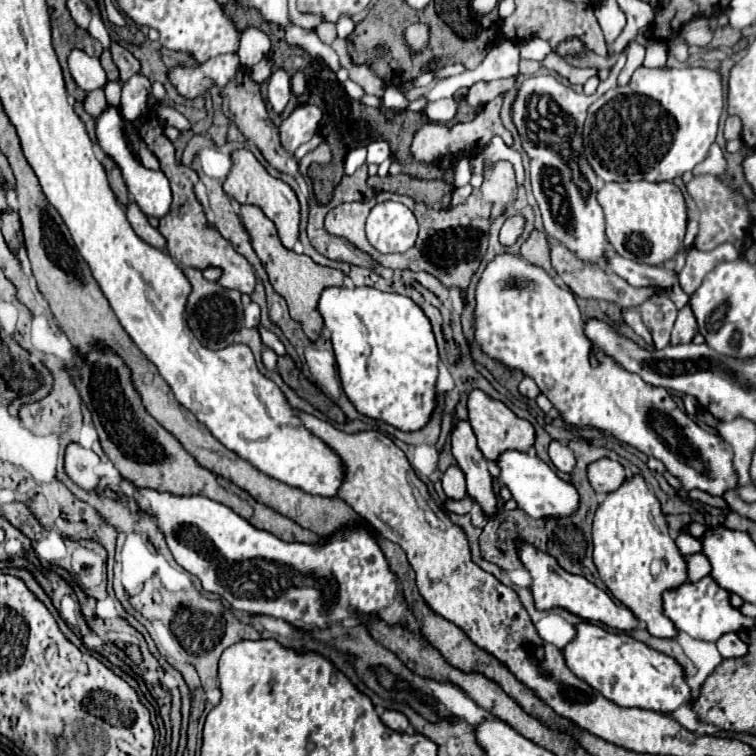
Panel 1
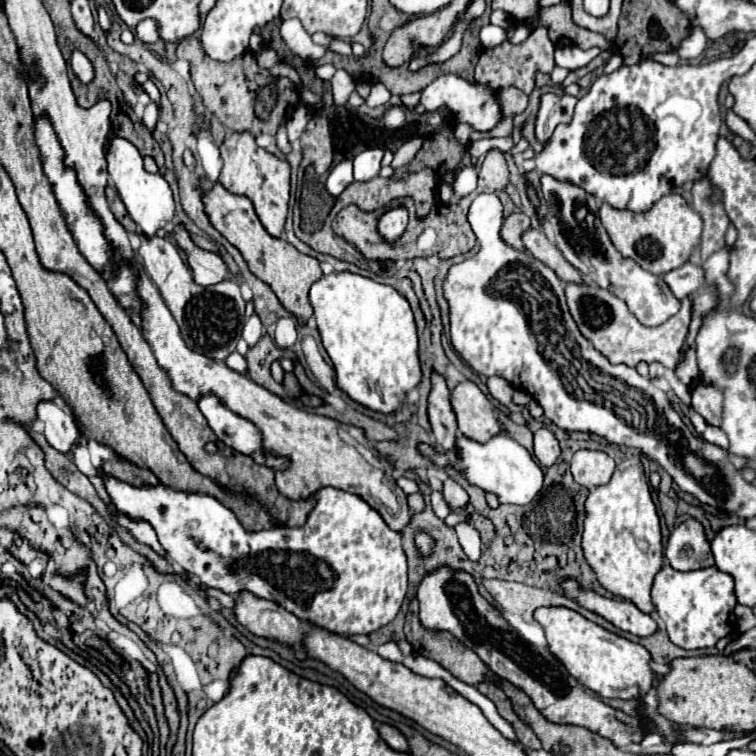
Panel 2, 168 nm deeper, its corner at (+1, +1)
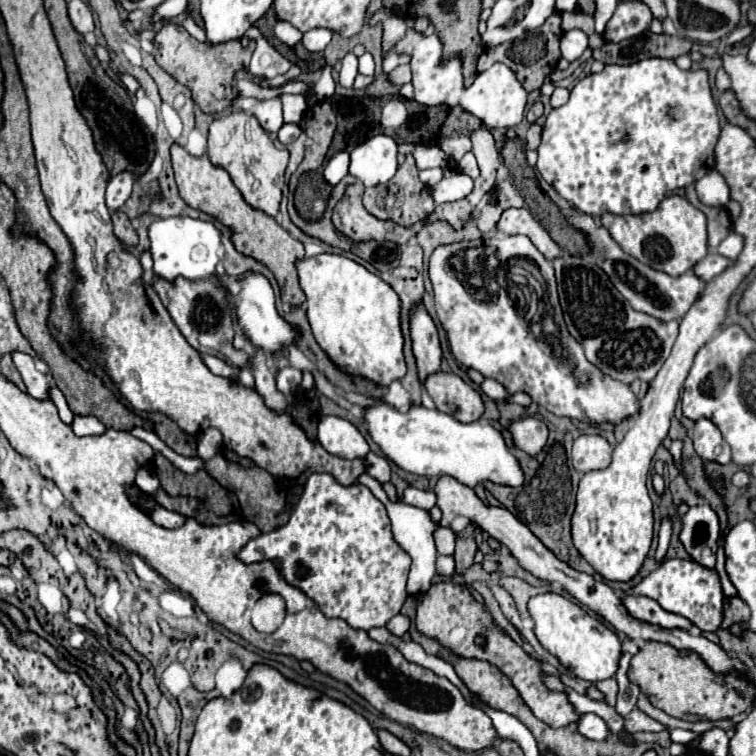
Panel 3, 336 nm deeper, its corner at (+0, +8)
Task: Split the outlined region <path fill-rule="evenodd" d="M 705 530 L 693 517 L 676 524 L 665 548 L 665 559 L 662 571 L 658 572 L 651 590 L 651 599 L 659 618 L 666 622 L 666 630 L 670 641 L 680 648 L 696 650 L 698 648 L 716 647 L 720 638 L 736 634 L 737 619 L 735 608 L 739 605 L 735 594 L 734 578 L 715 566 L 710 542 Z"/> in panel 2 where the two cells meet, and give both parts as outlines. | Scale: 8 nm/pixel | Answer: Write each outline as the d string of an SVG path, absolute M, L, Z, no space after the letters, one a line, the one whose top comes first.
M693 517L676 524L665 548L665 559L678 572L692 572L715 566L705 530Z
M666 562L654 579L651 599L659 618L666 622L665 631L670 641L680 648L692 651L716 647L720 638L737 632L735 608L739 603L734 578L716 566L692 572L678 572Z

